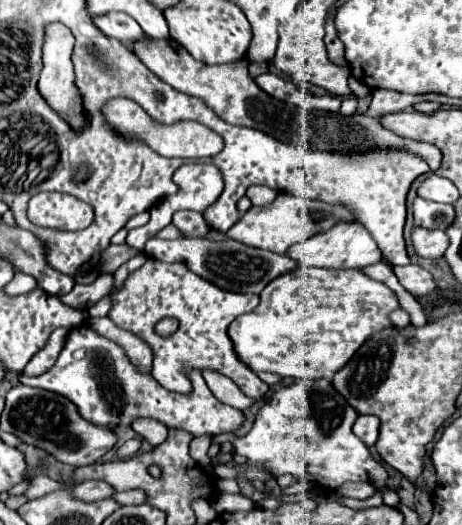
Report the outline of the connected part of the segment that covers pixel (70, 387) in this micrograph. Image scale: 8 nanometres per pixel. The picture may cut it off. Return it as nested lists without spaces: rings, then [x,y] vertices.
[[[79,325],[71,329],[57,363],[47,373],[37,377],[19,377],[19,381],[23,385],[65,395],[79,407],[79,413],[87,421],[111,429],[119,425],[129,425],[135,417],[153,417],[165,423],[167,427],[185,429],[197,437],[203,433],[211,433],[211,435],[227,433],[243,423],[241,411],[219,403],[211,395],[200,370],[191,370],[188,377],[192,383],[193,393],[189,395],[171,393],[163,389],[151,375],[141,375],[129,363],[129,359],[125,357],[119,345],[93,333],[91,329],[87,329],[87,325]]]

